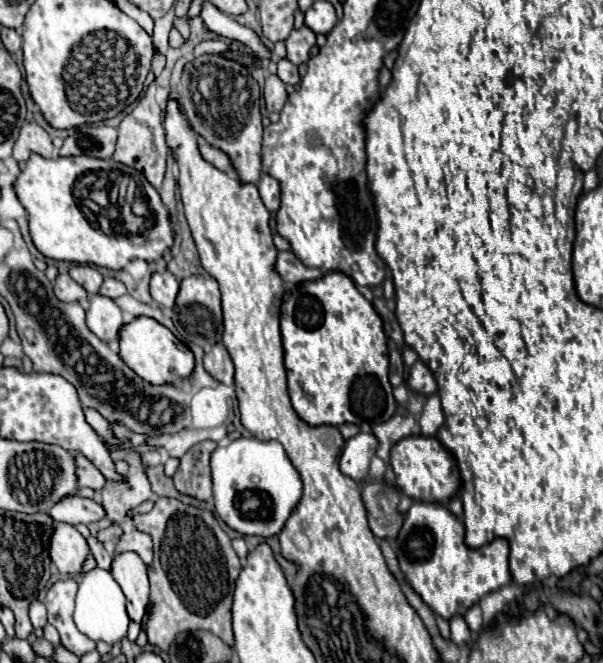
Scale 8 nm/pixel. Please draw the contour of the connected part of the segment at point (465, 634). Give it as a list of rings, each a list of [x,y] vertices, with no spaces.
[[[460,615],[452,617],[452,619],[450,619],[450,631],[452,631],[450,639],[452,639],[458,647],[464,647],[464,645],[470,645],[470,643],[472,643],[472,635],[470,635],[470,629],[468,629],[464,617],[460,617]]]

